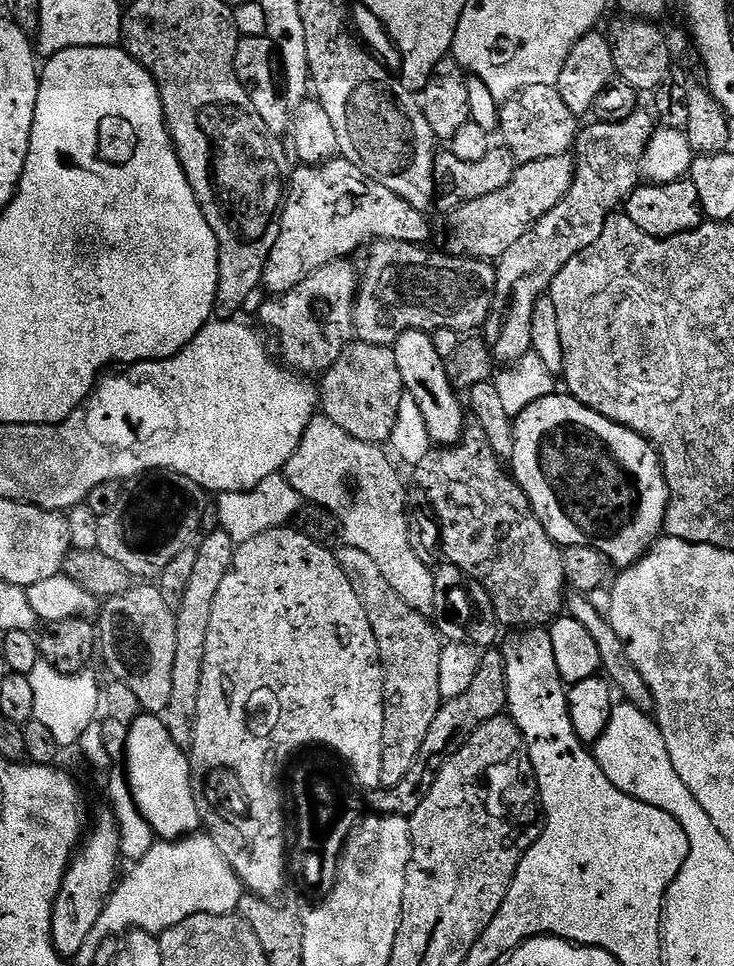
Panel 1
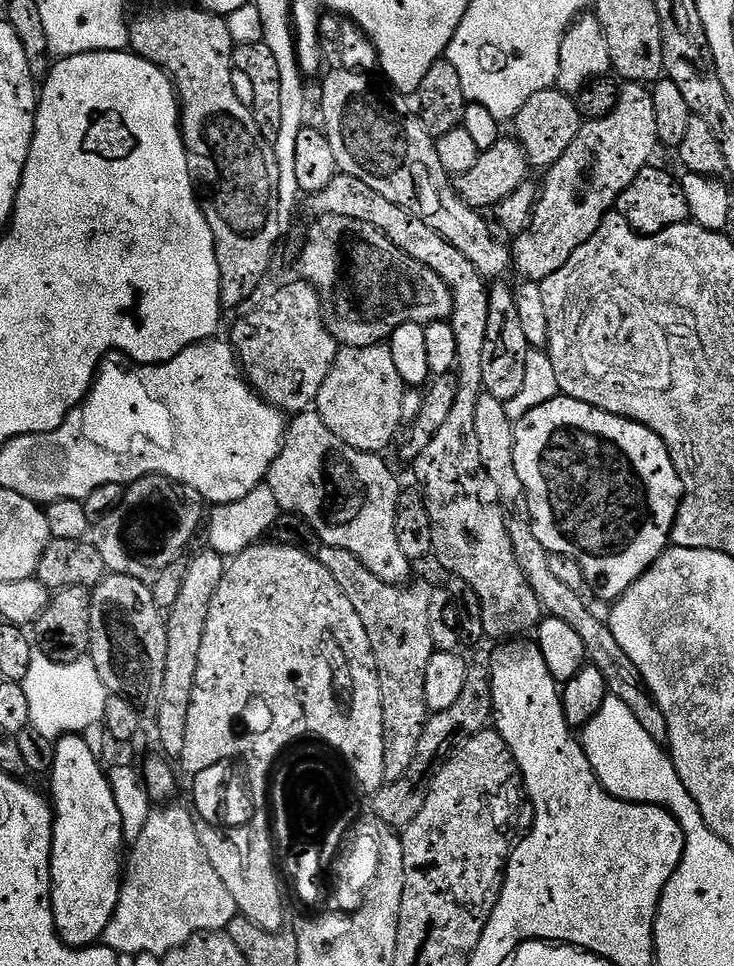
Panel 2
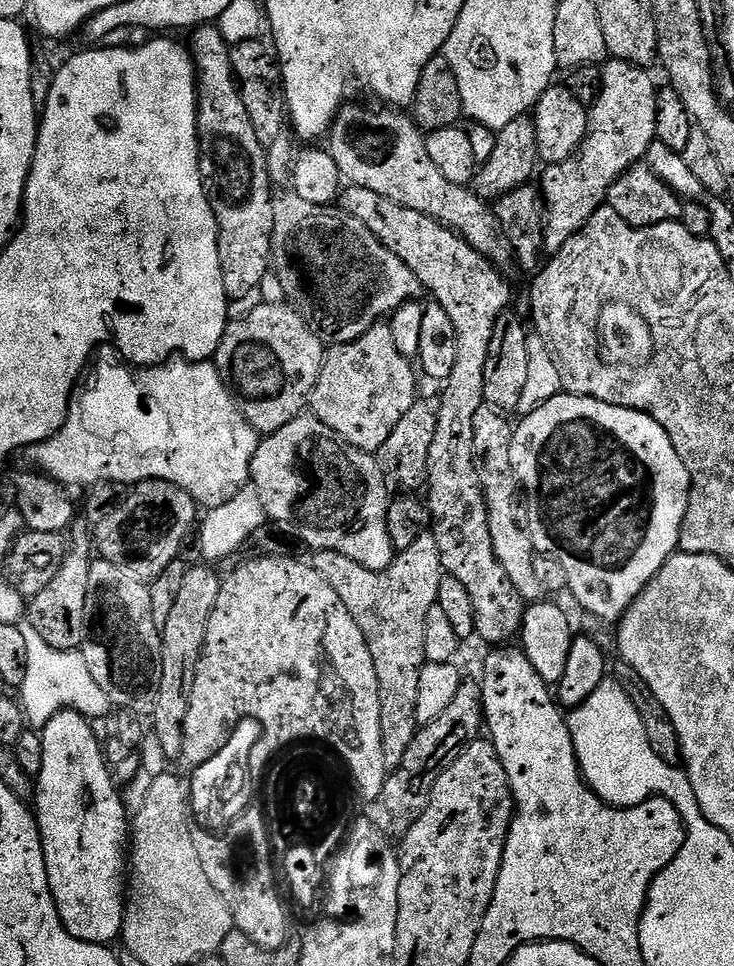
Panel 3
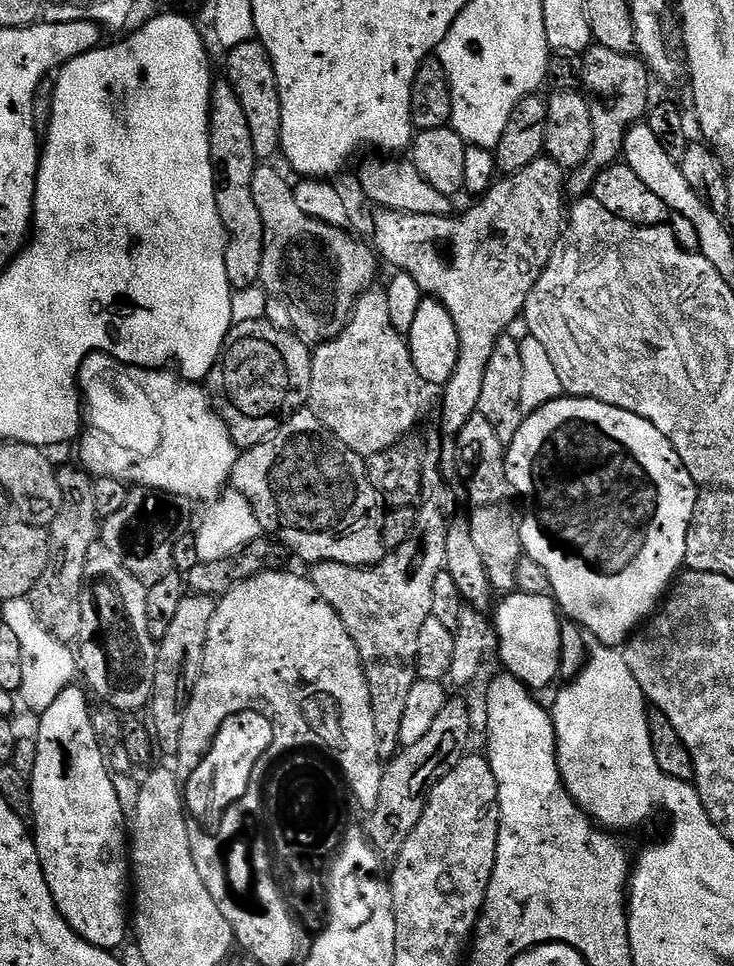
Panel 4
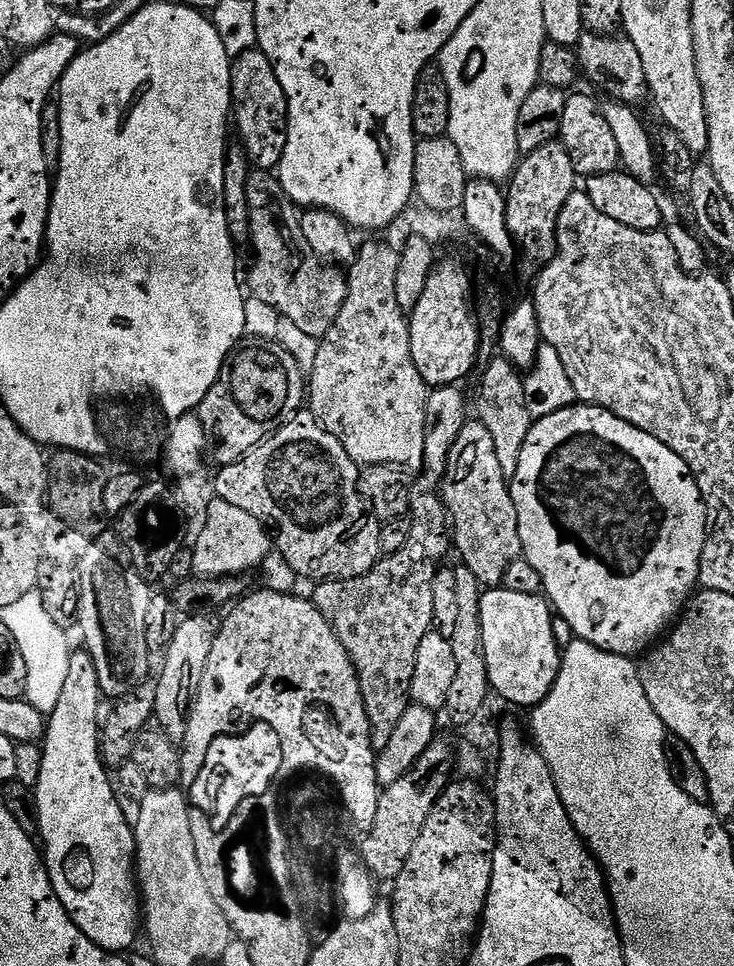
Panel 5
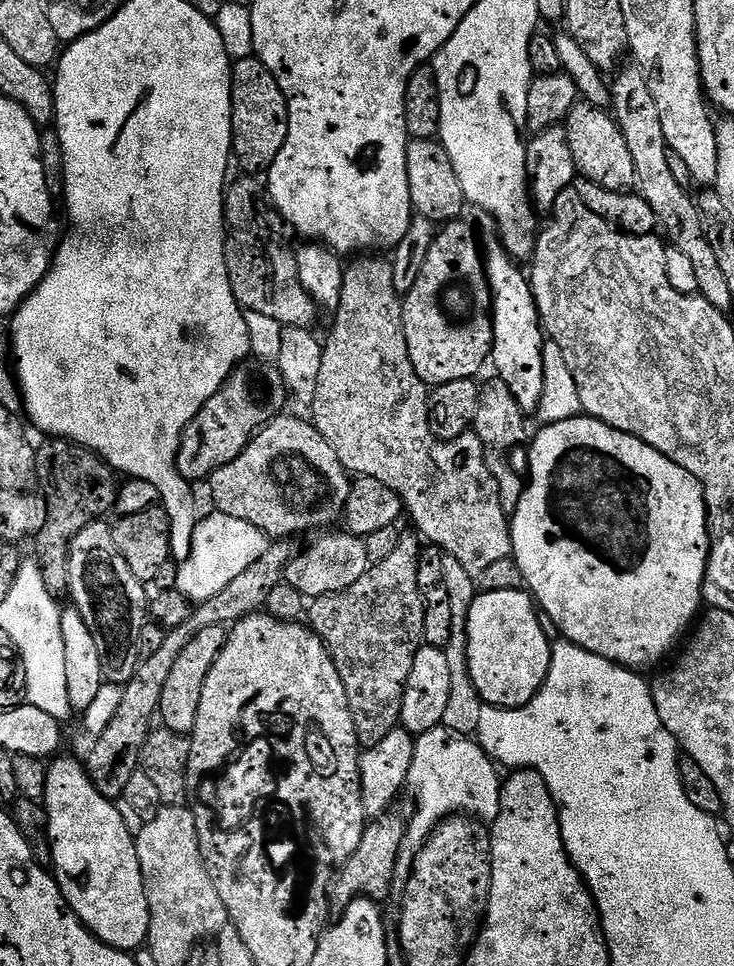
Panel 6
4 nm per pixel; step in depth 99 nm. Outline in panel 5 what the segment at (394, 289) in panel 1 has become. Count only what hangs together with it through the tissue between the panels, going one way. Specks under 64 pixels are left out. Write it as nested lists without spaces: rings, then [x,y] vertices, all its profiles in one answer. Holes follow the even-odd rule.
[[[252,170],[246,182],[246,202],[248,203],[248,231],[250,245],[256,261],[246,276],[246,288],[253,297],[272,306],[281,317],[290,319],[303,333],[322,338],[334,326],[348,293],[348,277],[339,267],[321,262],[310,250],[310,246],[300,237],[295,223],[287,224],[276,217],[276,192],[281,191],[279,179],[272,172]]]

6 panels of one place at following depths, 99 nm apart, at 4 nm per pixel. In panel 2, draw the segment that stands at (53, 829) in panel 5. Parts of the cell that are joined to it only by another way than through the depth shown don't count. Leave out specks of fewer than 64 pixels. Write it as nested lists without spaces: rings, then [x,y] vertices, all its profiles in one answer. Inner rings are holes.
[[[73,734],[71,736],[61,736],[55,741],[56,753],[54,754],[54,766],[50,773],[52,779],[52,792],[50,791],[50,803],[54,809],[54,821],[52,831],[52,913],[56,923],[56,932],[64,943],[72,948],[92,948],[99,945],[106,930],[114,918],[115,908],[118,906],[122,877],[126,867],[126,841],[122,830],[122,814],[118,814],[118,802],[114,802],[114,790],[109,773],[104,772],[105,765],[102,760],[94,756],[93,751],[87,746],[83,735]]]

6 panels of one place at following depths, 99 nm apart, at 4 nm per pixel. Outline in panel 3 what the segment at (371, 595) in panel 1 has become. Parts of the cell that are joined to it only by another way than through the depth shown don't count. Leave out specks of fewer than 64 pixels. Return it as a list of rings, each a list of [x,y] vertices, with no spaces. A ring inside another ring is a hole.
[[[431,531],[422,533],[405,552],[393,559],[385,572],[371,572],[358,562],[337,552],[316,552],[311,557],[313,568],[334,586],[338,598],[350,610],[362,630],[374,658],[382,706],[382,750],[389,770],[400,767],[418,731],[416,707],[418,684],[426,663],[424,643],[430,610],[437,607],[438,586],[446,575],[438,542]]]

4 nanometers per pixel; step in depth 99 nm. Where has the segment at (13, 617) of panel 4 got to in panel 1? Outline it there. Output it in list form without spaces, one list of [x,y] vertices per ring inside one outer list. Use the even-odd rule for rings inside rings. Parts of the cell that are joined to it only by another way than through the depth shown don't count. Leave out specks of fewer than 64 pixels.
[[[40,663],[27,676],[30,686],[34,686],[35,723],[46,726],[50,734],[54,734],[54,742],[61,749],[79,745],[82,732],[97,719],[102,708],[102,684],[91,676],[91,671],[85,670],[74,674],[62,674],[54,670],[54,666]]]

